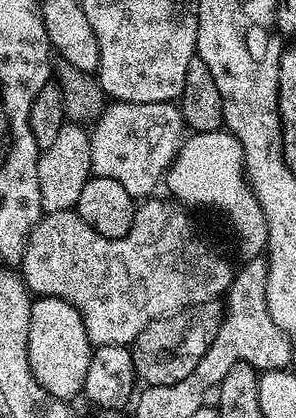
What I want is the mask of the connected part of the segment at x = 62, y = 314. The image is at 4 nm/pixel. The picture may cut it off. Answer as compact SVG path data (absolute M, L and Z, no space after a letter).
M38 297L31 308L31 328L27 350L35 380L51 392L51 396L73 400L85 388L87 368L91 364L94 345L89 341L87 328L80 313L65 300Z

